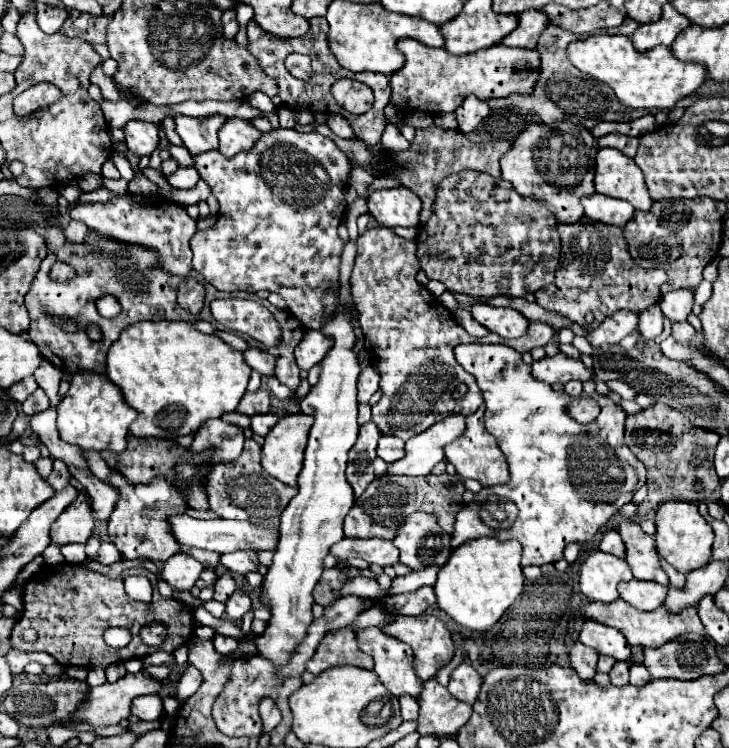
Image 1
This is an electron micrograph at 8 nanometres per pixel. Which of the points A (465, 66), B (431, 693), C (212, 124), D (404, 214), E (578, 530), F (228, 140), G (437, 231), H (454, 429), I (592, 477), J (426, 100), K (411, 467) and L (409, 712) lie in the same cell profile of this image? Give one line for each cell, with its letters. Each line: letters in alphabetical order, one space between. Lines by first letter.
A J
B
C
D
E I
F
G
H K
L

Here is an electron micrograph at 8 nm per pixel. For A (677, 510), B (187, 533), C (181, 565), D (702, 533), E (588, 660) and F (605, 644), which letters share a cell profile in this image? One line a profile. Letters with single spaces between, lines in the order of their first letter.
A D
B
C
E
F

